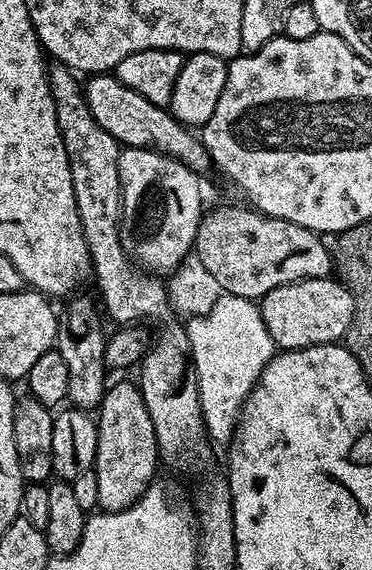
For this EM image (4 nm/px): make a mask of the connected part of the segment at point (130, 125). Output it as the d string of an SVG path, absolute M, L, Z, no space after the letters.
M91 76L86 81L85 99L93 120L102 130L109 132L109 136L113 136L120 147L137 148L139 130L141 130L145 134L151 134L151 136L159 138L159 149L163 142L167 142L167 153L171 146L175 146L175 157L179 150L183 150L183 165L192 171L199 172L204 169L205 162L200 160L200 158L195 158L191 165L191 154L187 154L187 152L204 151L202 141L196 135L194 138L191 135L194 133L171 117L164 107L149 104L149 100L142 98L136 90L130 90L128 86L120 86L118 81L112 80L107 76Z

